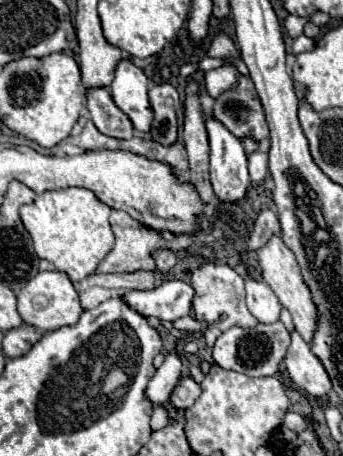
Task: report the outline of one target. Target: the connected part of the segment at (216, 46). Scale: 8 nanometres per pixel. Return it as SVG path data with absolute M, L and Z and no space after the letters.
M218 34L214 40L212 40L212 44L210 44L210 48L208 48L208 56L212 56L212 58L226 58L226 56L240 56L238 54L238 50L236 50L236 46L234 46L234 42L226 36L226 34Z

